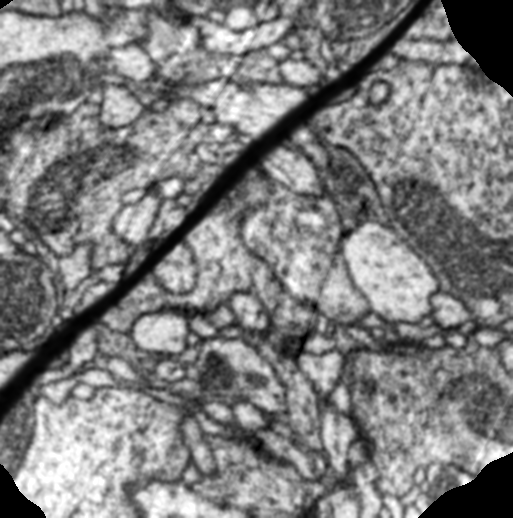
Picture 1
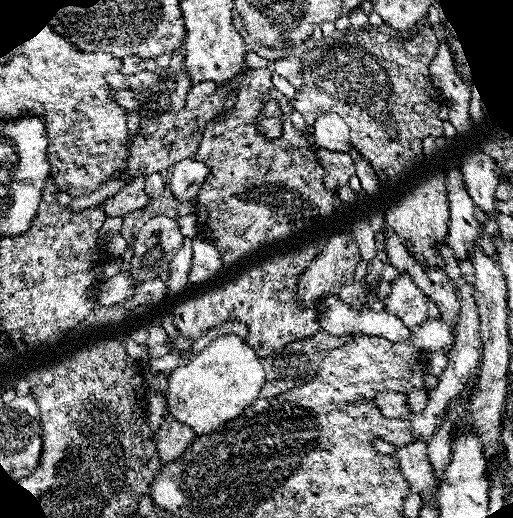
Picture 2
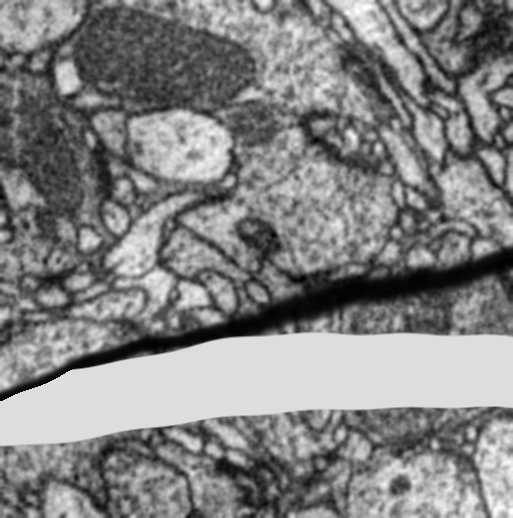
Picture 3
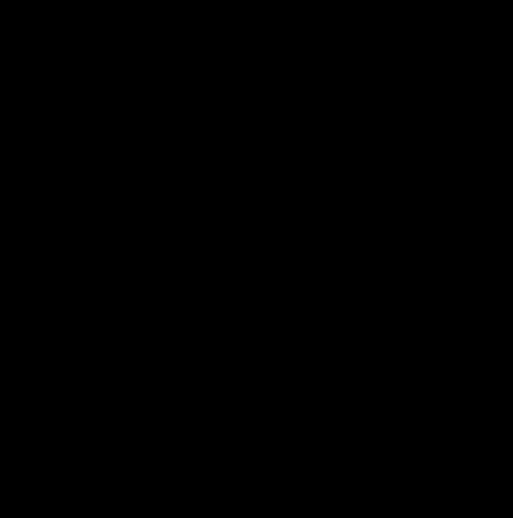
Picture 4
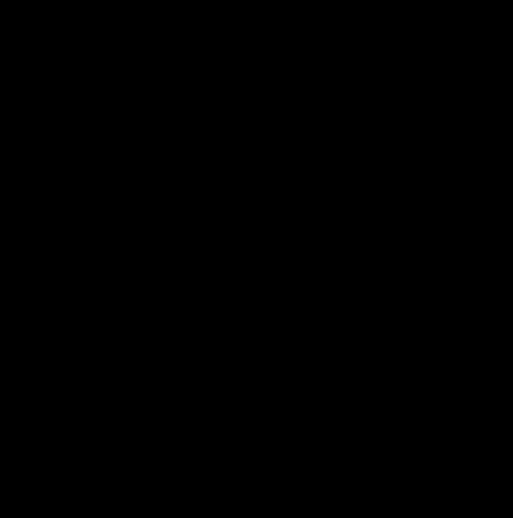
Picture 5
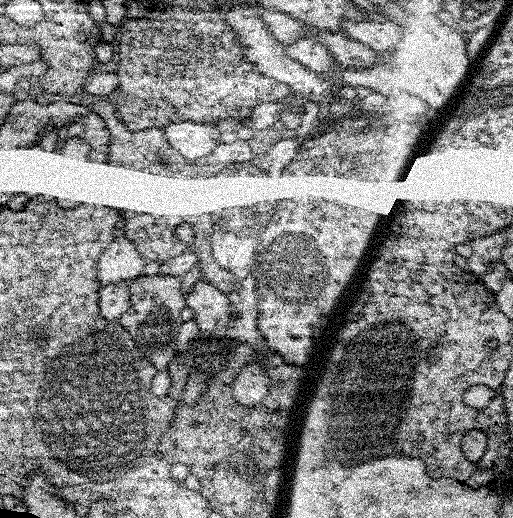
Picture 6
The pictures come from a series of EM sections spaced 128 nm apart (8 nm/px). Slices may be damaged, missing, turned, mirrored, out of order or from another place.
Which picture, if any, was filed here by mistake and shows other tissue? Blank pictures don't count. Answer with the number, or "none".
none

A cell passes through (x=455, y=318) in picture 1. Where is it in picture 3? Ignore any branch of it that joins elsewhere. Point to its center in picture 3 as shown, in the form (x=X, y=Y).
(x=110, y=127)

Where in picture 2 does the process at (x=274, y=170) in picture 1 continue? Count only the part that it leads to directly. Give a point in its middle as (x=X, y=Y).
(x=338, y=259)

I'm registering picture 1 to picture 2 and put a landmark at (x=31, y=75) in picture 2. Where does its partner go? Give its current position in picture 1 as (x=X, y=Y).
(x=78, y=496)

